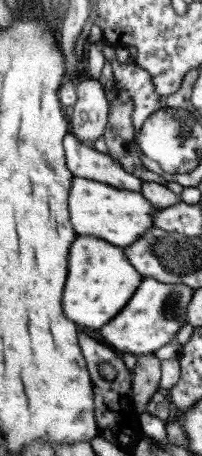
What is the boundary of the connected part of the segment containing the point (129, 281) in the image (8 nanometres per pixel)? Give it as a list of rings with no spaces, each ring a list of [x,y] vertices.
[[[81,234],[73,242],[68,270],[64,291],[65,315],[82,329],[89,327],[99,330],[107,325],[131,301],[142,280],[140,272],[124,254],[123,247],[114,246],[108,240]]]

